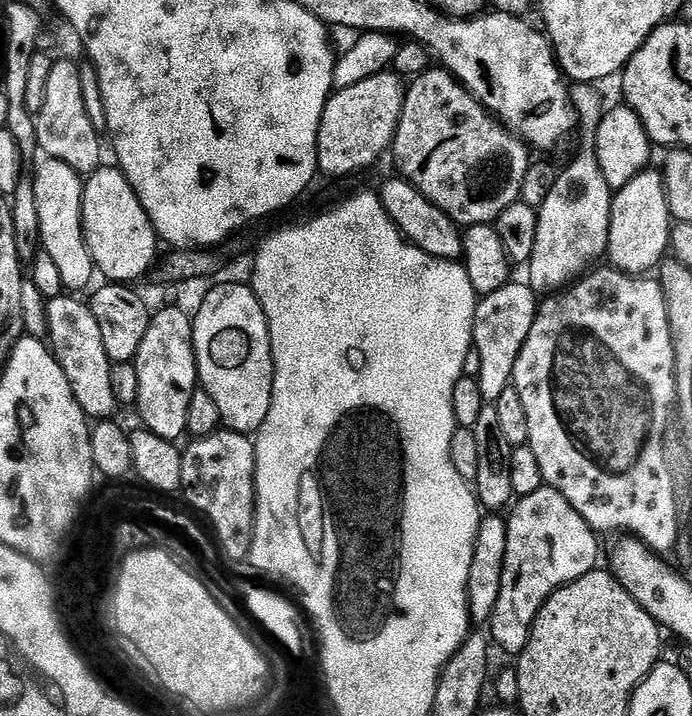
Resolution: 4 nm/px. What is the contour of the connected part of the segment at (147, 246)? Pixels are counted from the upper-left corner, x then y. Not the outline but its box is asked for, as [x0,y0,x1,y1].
[82,166,158,282]

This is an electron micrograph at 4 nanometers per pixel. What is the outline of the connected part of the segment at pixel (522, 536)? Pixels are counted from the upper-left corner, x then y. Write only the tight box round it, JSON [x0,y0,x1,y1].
[490,486,600,658]

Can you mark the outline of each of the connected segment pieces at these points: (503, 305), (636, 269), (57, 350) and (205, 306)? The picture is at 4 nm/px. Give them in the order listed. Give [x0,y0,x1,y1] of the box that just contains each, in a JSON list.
[[473,282,539,404],[607,170,674,276],[46,294,119,421],[192,283,274,434]]

